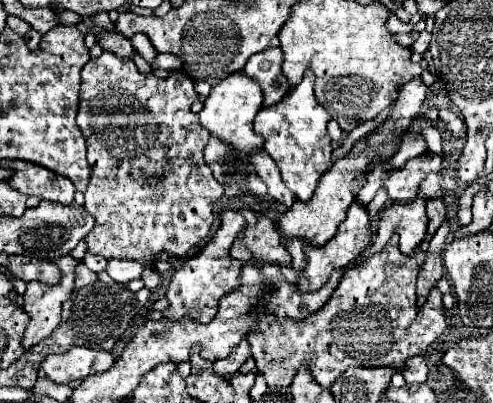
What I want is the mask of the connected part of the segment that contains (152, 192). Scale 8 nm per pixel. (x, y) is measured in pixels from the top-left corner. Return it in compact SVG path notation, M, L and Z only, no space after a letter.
M103 51L101 57L97 59L89 59L89 63L81 69L81 97L79 97L79 111L77 111L77 125L83 131L85 139L87 139L87 161L91 165L91 179L89 179L89 187L85 191L85 209L95 217L95 227L91 231L91 235L87 235L87 243L89 243L89 253L93 255L103 255L105 259L123 259L123 251L131 253L131 261L137 261L143 267L153 267L155 255L167 251L169 255L177 255L177 257L185 257L191 247L199 245L207 235L209 229L215 221L213 217L213 205L223 197L223 185L211 175L211 169L203 163L203 147L207 145L209 139L209 131L205 127L201 127L199 117L191 113L191 105L193 101L199 99L199 93L195 91L195 83L183 73L183 71L173 71L169 77L161 79L155 73L141 73L137 69L137 65L129 59L121 59L119 55L111 53L111 51Z

